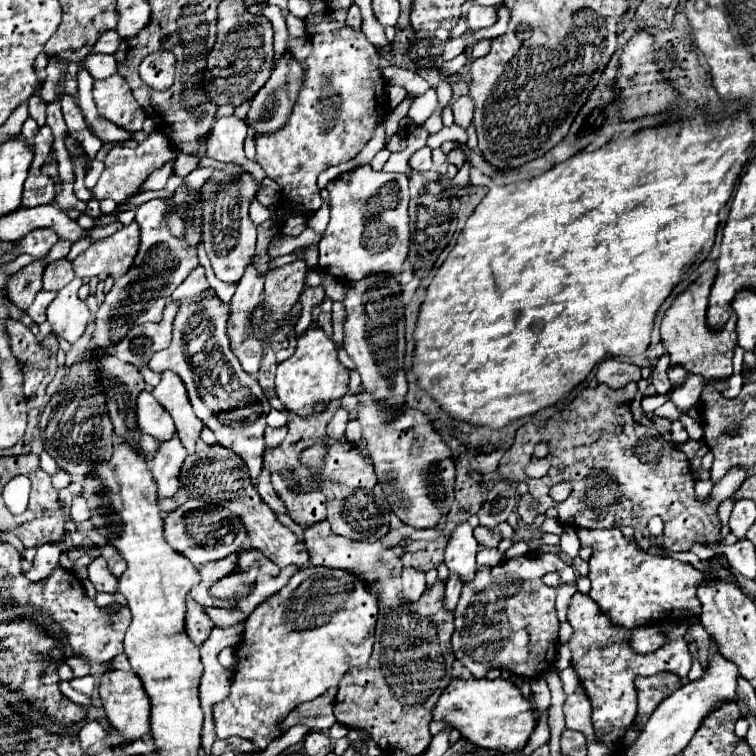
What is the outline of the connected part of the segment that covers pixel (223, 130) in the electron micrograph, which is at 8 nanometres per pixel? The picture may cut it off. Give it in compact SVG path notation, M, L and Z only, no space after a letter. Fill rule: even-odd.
M229 116L219 118L207 138L207 156L219 162L237 162L245 170L249 170L257 180L265 178L261 166L255 160L247 160L243 152L243 140L247 136L247 126L243 120Z

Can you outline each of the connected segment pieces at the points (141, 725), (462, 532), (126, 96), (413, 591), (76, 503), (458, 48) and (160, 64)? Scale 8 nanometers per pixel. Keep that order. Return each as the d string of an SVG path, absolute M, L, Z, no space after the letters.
M107 672L101 678L101 686L99 686L99 696L105 708L105 716L109 720L109 724L127 740L135 740L135 738L143 738L151 732L149 728L149 718L151 718L151 702L145 694L145 688L141 684L141 680L137 678L135 672Z
M467 522L457 526L445 550L445 566L449 568L449 572L455 572L463 584L471 584L475 578L477 548L479 544L473 536L473 528Z
M113 74L105 80L97 80L93 84L93 100L103 118L121 126L127 132L141 130L147 114L137 104L127 86L127 80L119 74Z
M405 568L401 574L401 580L403 580L401 598L405 602L417 602L425 590L425 574L417 572L415 568Z
M77 496L72 501L71 517L76 523L88 520L93 512L86 506L85 499L81 496Z
M461 34L461 36L457 36L457 38L447 38L447 40L445 40L445 48L443 48L445 58L451 60L451 58L455 58L457 54L461 54L463 48L467 48L469 36L471 36L471 34Z
M157 50L145 56L139 64L139 76L145 84L157 90L167 90L173 84L175 56L169 50Z

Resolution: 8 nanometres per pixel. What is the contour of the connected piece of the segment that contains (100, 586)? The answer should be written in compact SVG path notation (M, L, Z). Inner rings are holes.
M97 556L89 566L89 580L93 582L97 592L117 592L117 578L113 578L113 574L109 574L107 570L107 562L103 560L103 556Z

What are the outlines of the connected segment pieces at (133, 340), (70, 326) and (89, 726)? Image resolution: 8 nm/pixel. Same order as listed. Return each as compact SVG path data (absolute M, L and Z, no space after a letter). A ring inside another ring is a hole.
M171 302L163 310L163 318L159 322L149 322L141 326L133 326L127 336L115 342L113 352L119 360L139 366L141 362L149 362L149 356L161 348L169 346L171 326L177 314L177 302Z
M73 278L67 286L63 286L57 292L57 298L47 308L47 322L51 324L51 332L67 342L79 340L91 318L89 308L77 296L79 286L81 280Z
M87 720L79 732L79 740L81 740L81 748L89 748L93 742L105 738L105 730L101 728L101 724L97 720Z

